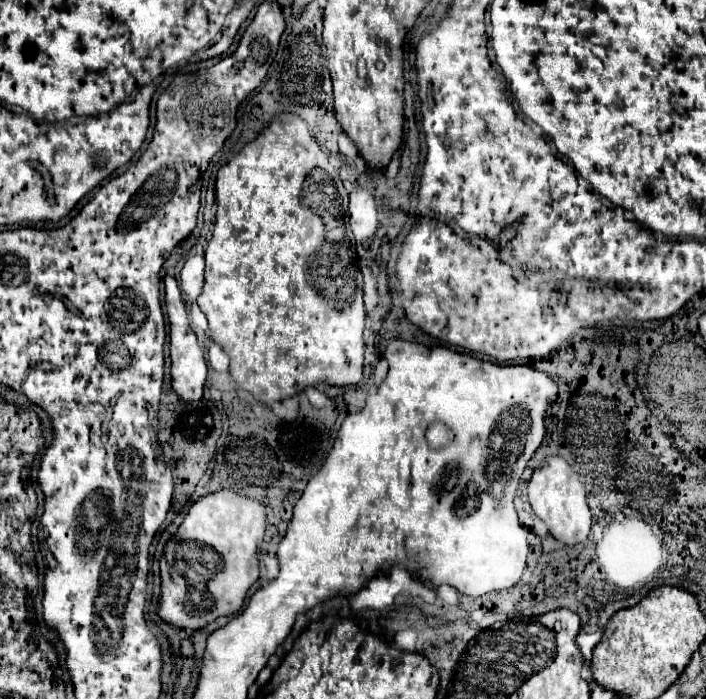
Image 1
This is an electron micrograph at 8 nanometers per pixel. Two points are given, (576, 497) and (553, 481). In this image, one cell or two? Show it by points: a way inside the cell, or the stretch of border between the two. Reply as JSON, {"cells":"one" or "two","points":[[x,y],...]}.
{"cells":"one","points":[[559,497]]}

